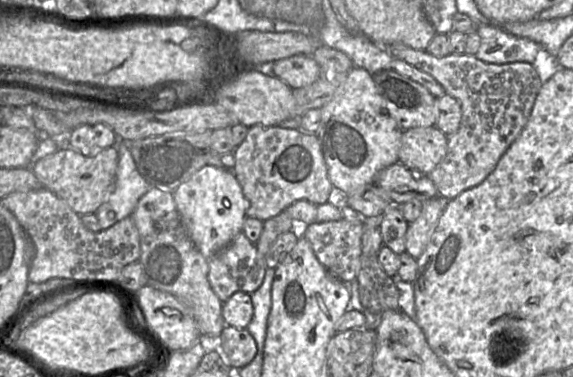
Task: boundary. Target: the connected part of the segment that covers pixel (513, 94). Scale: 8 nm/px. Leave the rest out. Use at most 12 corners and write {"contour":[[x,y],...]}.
{"contour":[[386,47],[462,108],[427,176],[451,200],[525,127],[542,86],[527,62]]}

